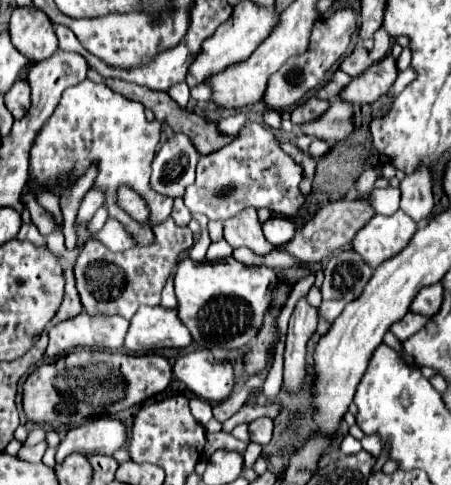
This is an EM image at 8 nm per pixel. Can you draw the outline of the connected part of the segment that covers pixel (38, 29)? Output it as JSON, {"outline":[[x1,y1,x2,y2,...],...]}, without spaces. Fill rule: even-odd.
{"outline":[[35,4,11,12,9,36,13,46,33,62,41,62,57,50,55,28]]}

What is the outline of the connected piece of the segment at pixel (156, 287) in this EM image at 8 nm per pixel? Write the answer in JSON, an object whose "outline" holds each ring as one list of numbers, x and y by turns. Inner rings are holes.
{"outline":[[173,218,161,222,161,242,153,242,143,248,127,252,111,252,99,242,87,242,75,260,75,286,81,304,89,316,113,316,119,314,127,320,133,318,139,306,159,306,161,290,177,266,181,252,193,246,189,228,179,228]]}

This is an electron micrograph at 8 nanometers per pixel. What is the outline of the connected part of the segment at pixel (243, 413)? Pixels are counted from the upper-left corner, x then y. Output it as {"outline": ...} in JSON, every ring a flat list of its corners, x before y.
{"outline":[[255,404,255,406,243,406,235,416,231,416,227,422,223,422,223,432,231,432,237,424,249,424,255,418,261,416,269,416,275,418,279,414,279,406,277,404]]}

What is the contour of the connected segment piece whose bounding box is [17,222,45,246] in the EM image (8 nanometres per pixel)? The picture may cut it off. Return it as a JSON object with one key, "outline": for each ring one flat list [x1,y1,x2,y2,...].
{"outline":[[25,222,23,226,21,226,21,230,19,230,19,234,17,234,17,238,21,238,21,240,29,240,29,242,33,242,33,244,45,244,45,238,39,234,39,230,37,230,37,226,33,224,33,222]]}

